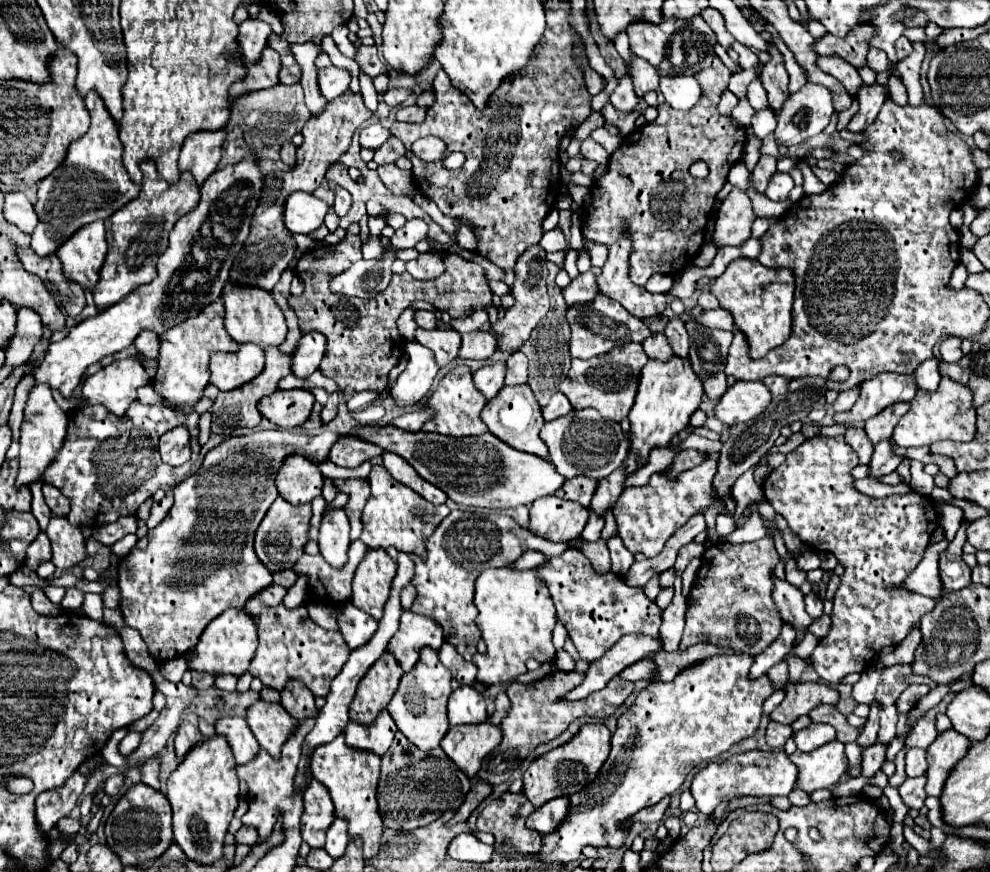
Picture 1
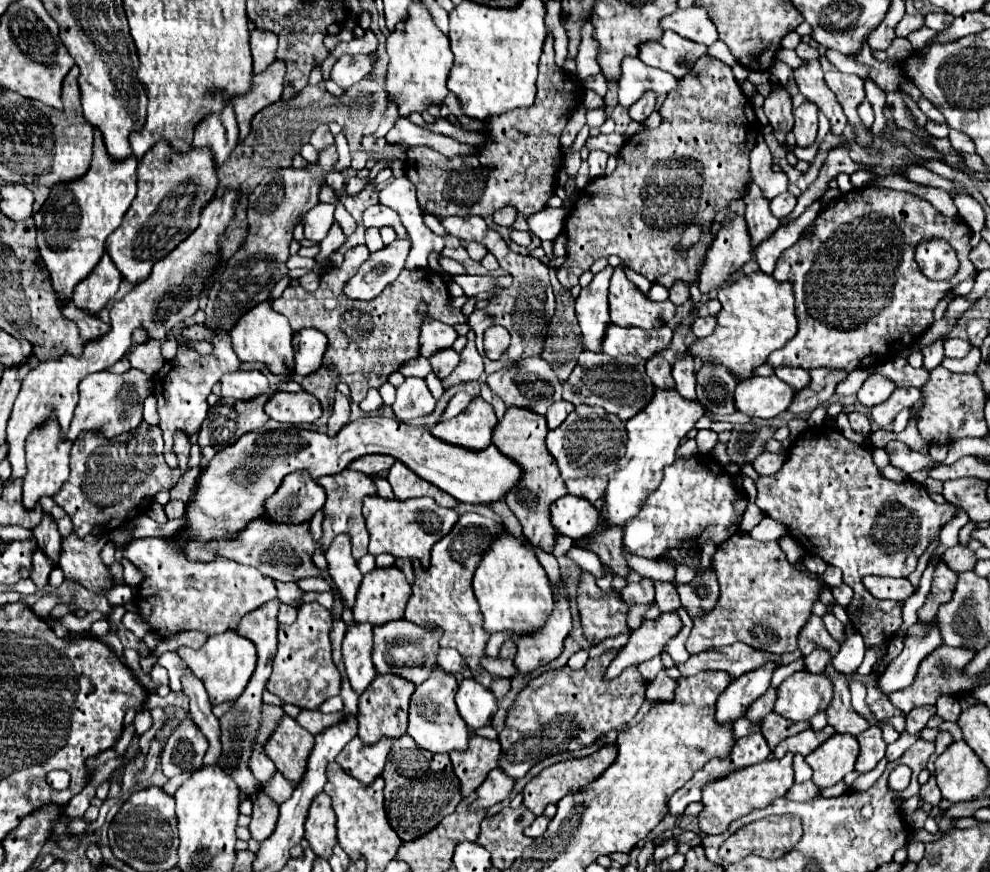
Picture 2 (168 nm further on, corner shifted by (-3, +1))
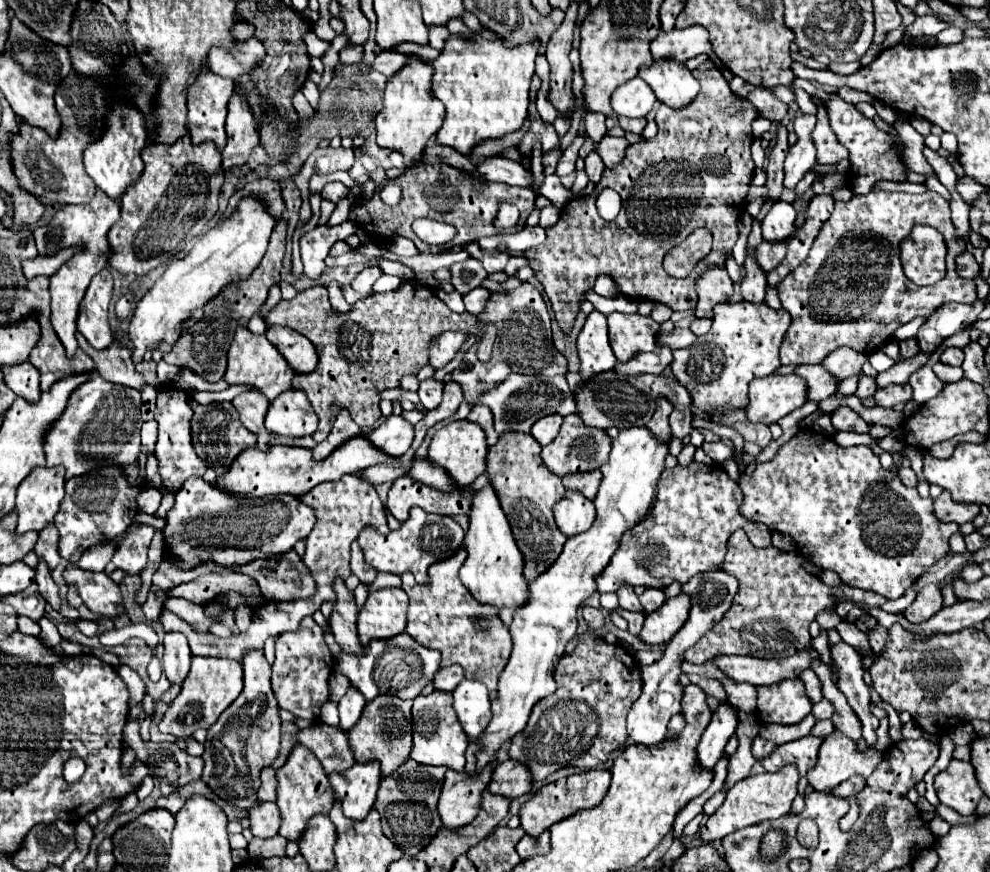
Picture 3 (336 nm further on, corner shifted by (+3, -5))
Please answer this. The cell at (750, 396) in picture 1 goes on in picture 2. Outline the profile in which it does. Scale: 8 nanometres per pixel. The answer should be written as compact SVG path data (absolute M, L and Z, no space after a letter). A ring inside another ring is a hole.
M753 377L751 381L737 383L735 389L735 405L741 413L759 419L771 419L779 413L787 411L795 397L795 389L791 389L779 377Z

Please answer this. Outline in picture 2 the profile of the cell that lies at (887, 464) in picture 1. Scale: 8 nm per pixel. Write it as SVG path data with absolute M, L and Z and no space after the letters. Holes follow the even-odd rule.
M891 441L891 443L893 443L893 447L887 449L891 465L907 471L909 475L915 471L921 471L921 469L935 469L939 465L931 455L921 455L901 441Z

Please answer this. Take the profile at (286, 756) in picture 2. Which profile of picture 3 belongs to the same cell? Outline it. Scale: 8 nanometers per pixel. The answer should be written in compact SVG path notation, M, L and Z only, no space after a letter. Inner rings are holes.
M297 743L285 765L277 769L277 807L281 811L281 829L279 835L283 835L289 841L297 841L301 837L301 831L305 831L305 823L309 821L309 817L317 815L317 813L329 813L329 781L327 775L321 767L321 763L317 763L315 755L303 747L301 743Z

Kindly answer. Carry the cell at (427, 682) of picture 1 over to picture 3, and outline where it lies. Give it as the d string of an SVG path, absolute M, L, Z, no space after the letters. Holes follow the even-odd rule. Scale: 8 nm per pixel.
M433 691L431 695L419 695L413 699L413 749L411 757L423 765L445 765L461 771L465 767L467 735L461 729L453 711L453 695L447 691Z

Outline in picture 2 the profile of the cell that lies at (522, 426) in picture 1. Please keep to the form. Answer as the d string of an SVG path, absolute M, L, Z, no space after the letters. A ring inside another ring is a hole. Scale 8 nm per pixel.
M507 409L503 421L497 423L497 427L493 431L493 445L503 455L511 457L523 469L523 477L519 479L519 485L515 485L515 489L511 489L507 493L507 497L503 497L503 501L519 519L519 523L523 527L523 535L529 539L529 543L547 553L553 553L559 533L551 525L549 505L555 499L567 495L567 487L565 487L565 481L561 479L555 459L551 457L551 453L545 447L547 431L549 429L547 429L545 417L539 417L537 413L527 411L527 409Z

